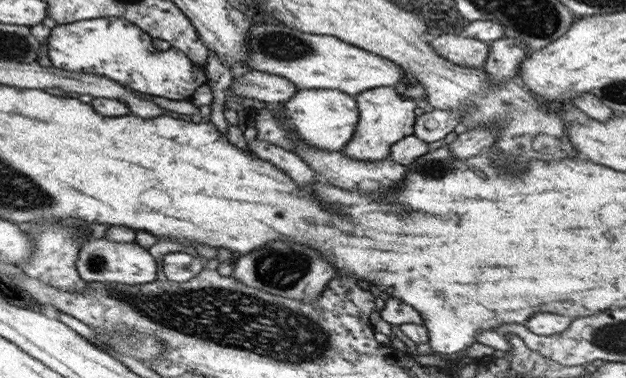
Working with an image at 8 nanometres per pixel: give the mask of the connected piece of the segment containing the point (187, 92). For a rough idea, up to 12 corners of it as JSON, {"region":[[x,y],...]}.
{"region":[[124,18],[56,25],[53,68],[188,100],[205,70]]}

